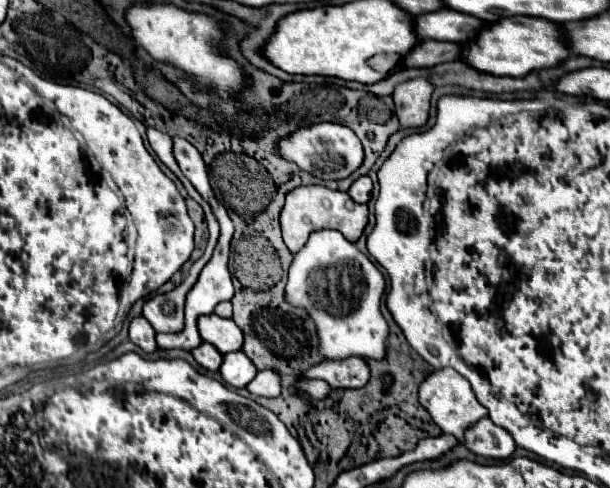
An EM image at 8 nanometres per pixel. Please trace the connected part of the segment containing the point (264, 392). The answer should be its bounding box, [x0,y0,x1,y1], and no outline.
[247,370,281,398]

